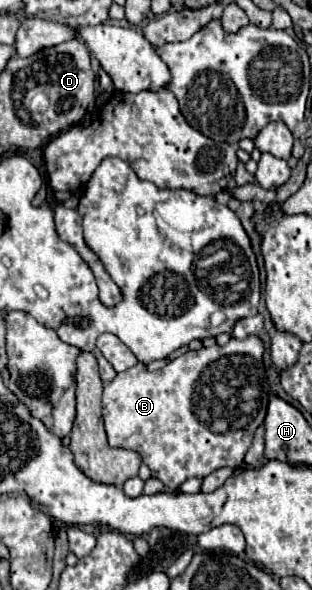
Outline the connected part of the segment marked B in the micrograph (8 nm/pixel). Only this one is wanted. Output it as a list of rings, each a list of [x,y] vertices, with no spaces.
[[[259,337],[231,339],[227,345],[213,345],[213,347],[201,347],[197,351],[187,351],[185,355],[179,355],[179,357],[171,359],[159,371],[147,371],[147,367],[143,363],[137,363],[127,371],[117,373],[117,377],[109,385],[105,385],[105,389],[103,389],[103,421],[105,421],[105,431],[107,431],[107,439],[109,439],[111,447],[137,451],[141,455],[143,463],[151,469],[151,477],[163,481],[167,489],[175,491],[189,477],[201,477],[203,479],[203,477],[207,477],[209,473],[213,473],[221,467],[237,469],[243,463],[243,457],[245,457],[247,449],[251,447],[253,433],[265,419],[267,395],[269,395],[269,383],[267,383],[267,375],[265,375],[265,367],[263,367],[263,343],[261,343],[261,339]]]

